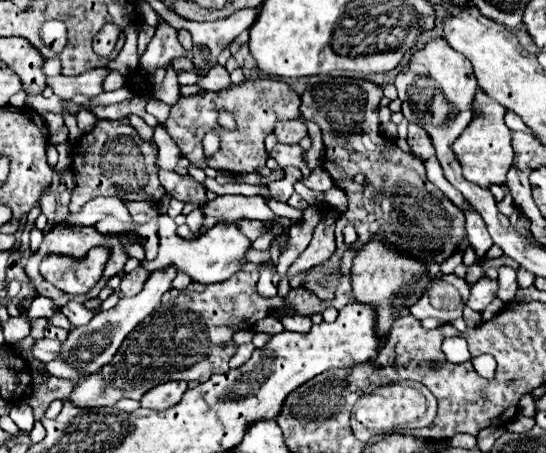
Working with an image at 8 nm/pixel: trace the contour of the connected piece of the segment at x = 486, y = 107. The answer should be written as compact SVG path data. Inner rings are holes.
M484 92L476 94L476 120L456 138L452 144L452 150L456 154L456 160L462 166L462 174L468 182L478 184L480 188L488 188L492 184L506 184L506 174L512 166L514 154L512 154L512 132L504 124L504 112L506 108L496 104L494 100L488 100Z

